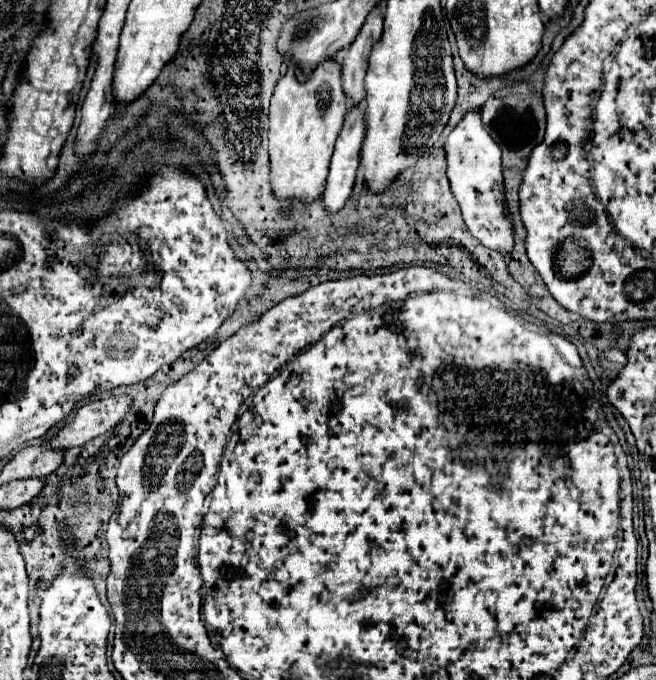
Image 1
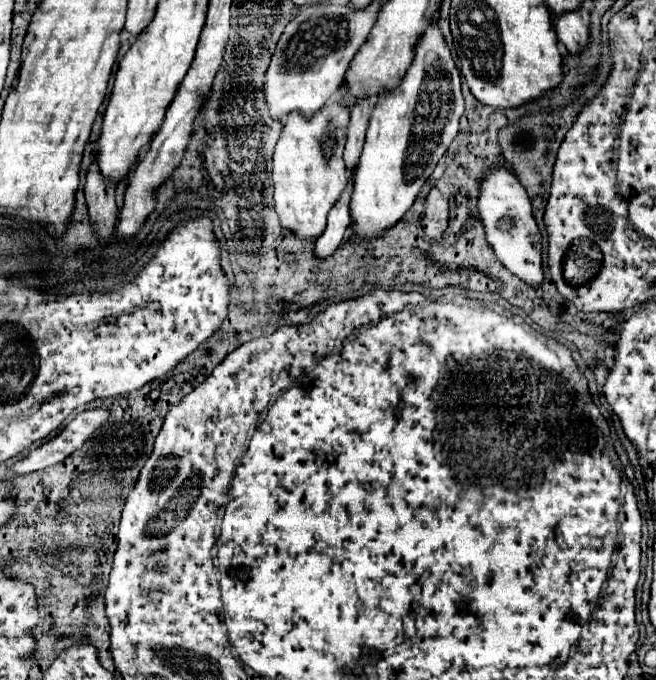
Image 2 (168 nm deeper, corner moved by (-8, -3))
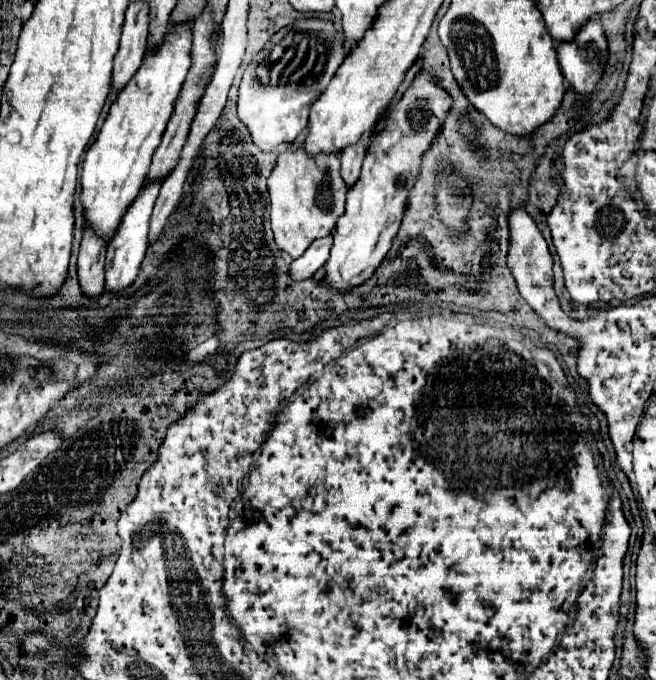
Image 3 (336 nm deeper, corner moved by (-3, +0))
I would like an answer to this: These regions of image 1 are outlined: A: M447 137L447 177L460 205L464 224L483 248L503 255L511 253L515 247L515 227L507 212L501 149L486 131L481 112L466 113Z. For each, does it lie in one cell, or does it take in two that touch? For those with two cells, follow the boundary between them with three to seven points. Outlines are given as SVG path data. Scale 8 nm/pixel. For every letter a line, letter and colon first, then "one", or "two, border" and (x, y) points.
A: one

